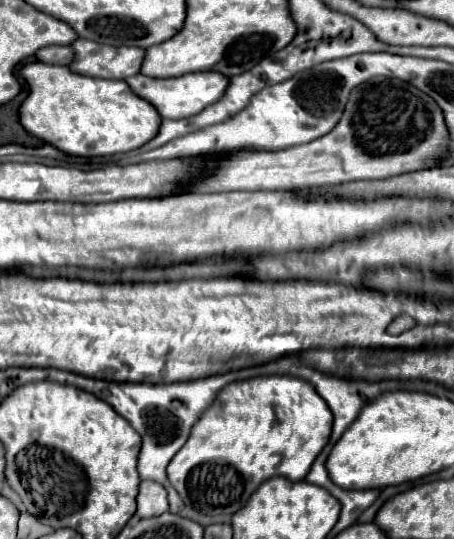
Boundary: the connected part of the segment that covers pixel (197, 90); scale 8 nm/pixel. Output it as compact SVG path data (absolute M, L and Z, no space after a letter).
M215 71L189 73L183 77L173 77L173 79L153 79L145 75L133 75L131 79L127 79L127 85L131 87L131 91L143 97L145 101L149 101L151 105L155 105L163 119L187 119L191 115L197 115L201 109L221 99L227 83L229 79Z

